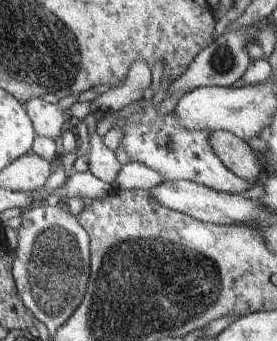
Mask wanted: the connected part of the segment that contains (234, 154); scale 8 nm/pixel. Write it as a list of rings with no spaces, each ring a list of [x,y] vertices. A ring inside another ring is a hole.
[[[215,130],[210,135],[210,145],[214,147],[216,155],[224,161],[233,173],[240,179],[246,179],[248,183],[257,183],[260,169],[260,159],[256,157],[254,150],[234,133],[228,131]]]

